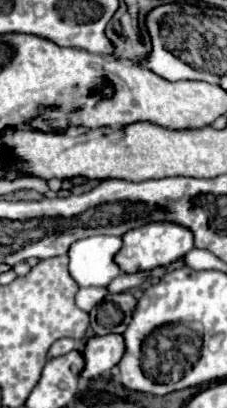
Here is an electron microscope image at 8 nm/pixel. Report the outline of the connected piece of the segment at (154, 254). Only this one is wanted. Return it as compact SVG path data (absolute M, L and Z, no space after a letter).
M147 223L139 229L127 231L123 235L121 255L117 255L117 265L123 273L141 273L151 271L155 267L165 267L175 259L183 257L193 249L193 233L175 223Z

